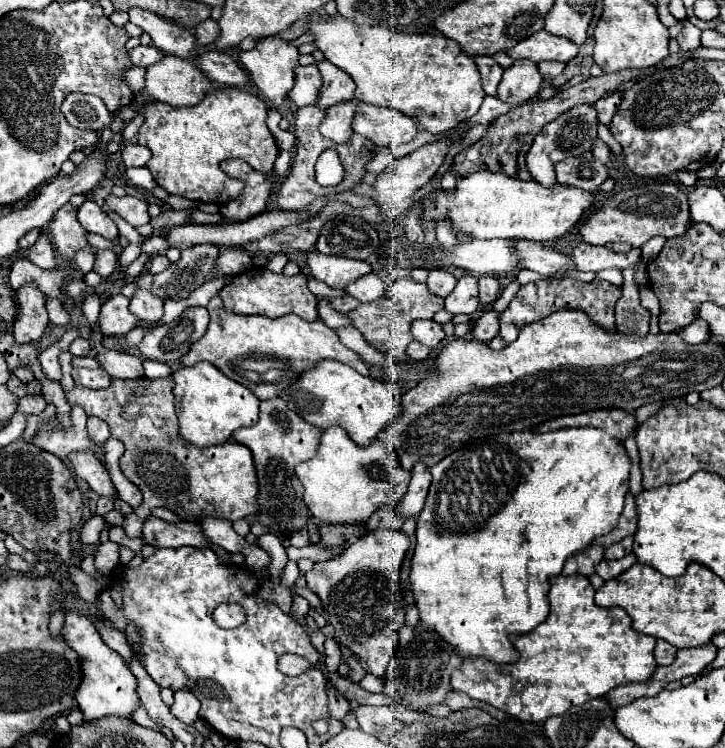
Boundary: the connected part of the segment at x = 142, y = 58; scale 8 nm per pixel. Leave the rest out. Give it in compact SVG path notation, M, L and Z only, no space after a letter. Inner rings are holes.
M139 45L139 47L135 47L135 49L129 51L131 63L133 63L133 65L139 65L139 67L151 67L151 65L155 65L157 61L161 61L163 55L165 55L165 53L161 53L161 51L155 49L153 45L147 45L147 47Z

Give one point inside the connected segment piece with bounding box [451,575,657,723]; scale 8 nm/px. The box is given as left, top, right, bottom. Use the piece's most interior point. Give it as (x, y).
(581, 651)

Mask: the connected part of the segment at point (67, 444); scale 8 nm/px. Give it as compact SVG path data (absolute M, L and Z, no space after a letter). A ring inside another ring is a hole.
M78 405L73 406L70 417L73 425L69 429L37 431L35 437L31 439L31 443L41 447L43 451L49 451L49 453L57 455L59 459L65 459L67 455L71 455L75 451L93 453L97 457L101 447L95 445L93 439L87 435L86 422L88 416L83 408Z

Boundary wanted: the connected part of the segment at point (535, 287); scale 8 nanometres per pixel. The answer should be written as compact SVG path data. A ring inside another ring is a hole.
M565 277L565 279L539 279L537 283L527 283L521 285L521 289L517 291L517 295L511 299L509 307L501 313L501 331L497 337L493 337L487 345L491 349L503 349L505 345L513 343L521 331L521 327L533 323L533 321L541 321L547 315L561 311L561 309L577 309L577 311L585 311L589 315L589 319L609 331L615 333L615 319L613 319L613 311L615 311L615 303L621 297L621 289L607 283L607 281L591 281L591 283L583 283L579 279L573 277Z

